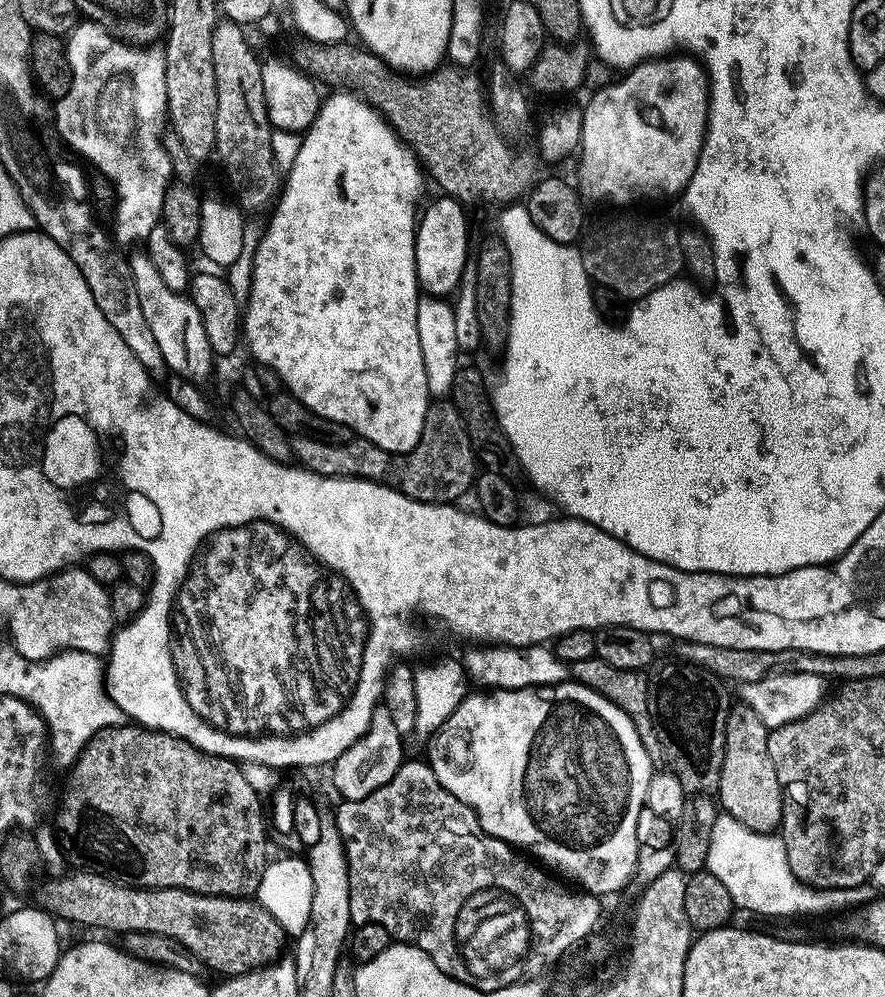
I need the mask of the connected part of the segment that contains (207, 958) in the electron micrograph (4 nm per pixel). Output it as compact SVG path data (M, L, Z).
M96 870L72 871L76 872L70 873L69 876L60 876L57 880L46 881L38 900L39 907L55 914L61 921L73 920L74 923L85 924L88 928L109 928L117 934L153 932L169 936L184 948L189 948L205 969L213 968L216 972L228 972L224 974L229 977L255 972L257 968L271 965L281 959L280 951L284 948L284 928L272 917L275 915L269 909L263 908L255 899L203 896L181 888L138 888Z

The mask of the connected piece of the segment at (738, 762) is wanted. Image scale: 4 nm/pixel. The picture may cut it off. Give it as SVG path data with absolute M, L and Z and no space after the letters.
M743 706L728 709L719 796L719 807L754 832L775 833L786 816L784 794L780 790L774 762L770 762L770 729L762 723L758 714L754 714L754 710Z

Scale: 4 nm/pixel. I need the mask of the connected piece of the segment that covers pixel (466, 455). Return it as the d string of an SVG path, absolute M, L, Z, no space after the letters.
M436 398L429 403L428 409L426 410L426 418L424 419L424 425L422 426L422 434L418 438L418 442L408 452L387 452L382 450L382 454L386 454L386 468L378 474L378 476L372 479L372 474L362 474L359 479L361 480L373 480L375 484L384 484L387 488L392 488L396 492L402 493L403 496L407 496L410 500L416 500L420 504L452 504L456 502L456 499L463 494L464 491L473 487L474 481L478 476L478 467L476 468L476 452L477 449L474 447L474 441L468 434L468 427L464 424L464 418L460 415L456 405L452 403L451 399L448 398Z

